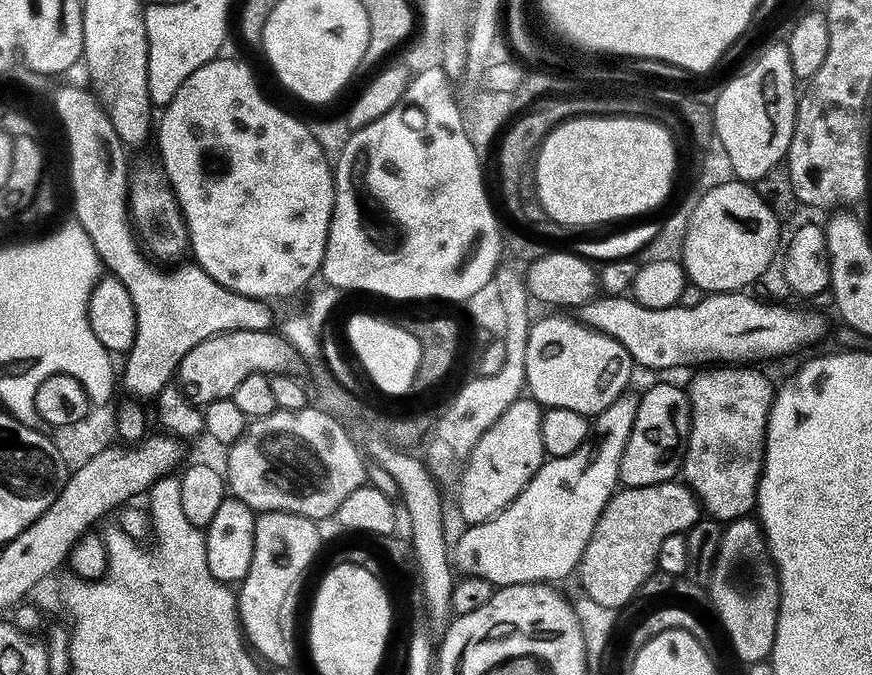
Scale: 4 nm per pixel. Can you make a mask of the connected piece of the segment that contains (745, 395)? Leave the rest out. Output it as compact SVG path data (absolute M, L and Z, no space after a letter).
M712 366L709 372L700 372L692 380L692 385L687 385L688 402L692 406L692 425L688 435L688 445L682 454L682 480L692 489L697 500L700 501L703 511L711 519L721 522L731 522L747 517L756 507L756 487L760 481L760 471L764 469L764 440L768 429L768 415L772 409L772 397L774 395L774 384L771 384L756 366Z

